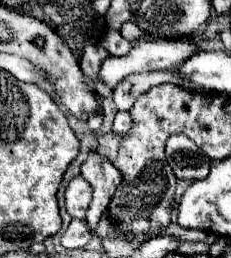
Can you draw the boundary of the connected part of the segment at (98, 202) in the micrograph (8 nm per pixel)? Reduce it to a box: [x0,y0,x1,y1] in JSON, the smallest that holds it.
[82,151,122,231]

